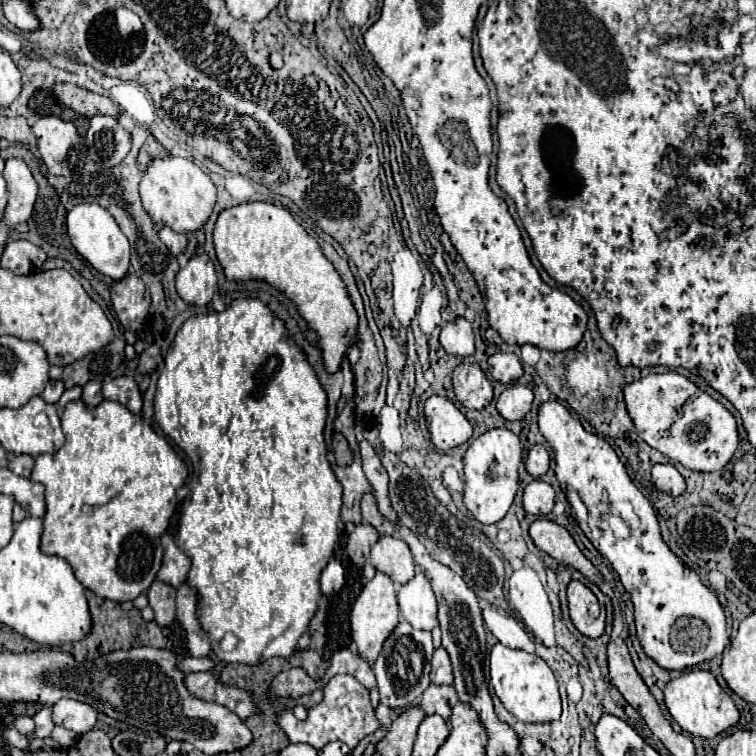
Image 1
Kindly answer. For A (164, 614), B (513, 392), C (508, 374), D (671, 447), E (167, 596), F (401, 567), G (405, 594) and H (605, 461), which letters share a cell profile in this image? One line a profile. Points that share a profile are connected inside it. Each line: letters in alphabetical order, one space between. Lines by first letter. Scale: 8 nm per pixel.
A E
B
C
D
F
G
H

